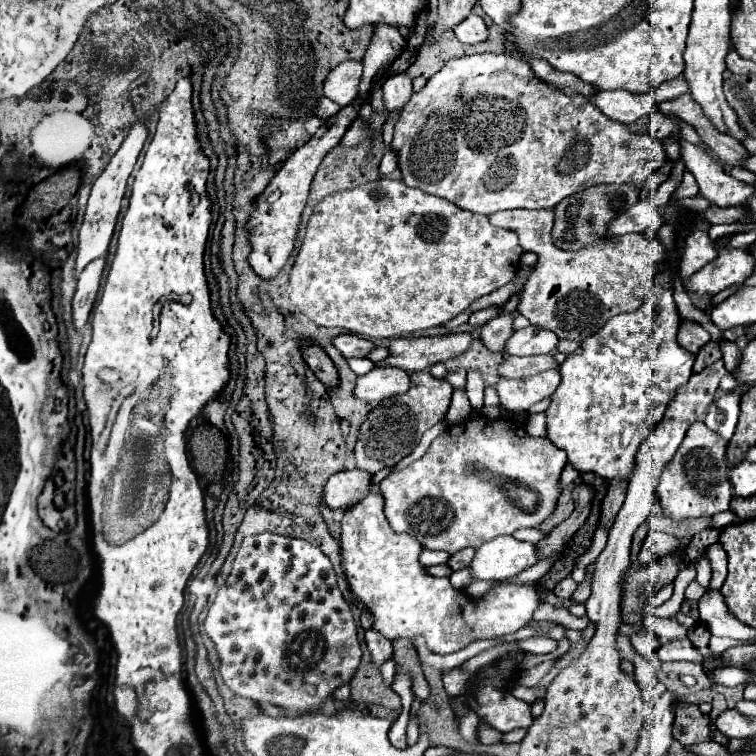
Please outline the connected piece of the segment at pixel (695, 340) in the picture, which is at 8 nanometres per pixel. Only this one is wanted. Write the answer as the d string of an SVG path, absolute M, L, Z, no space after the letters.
M682 320L682 326L678 330L678 344L682 348L696 354L708 342L710 342L710 334L700 324L690 322L690 320Z

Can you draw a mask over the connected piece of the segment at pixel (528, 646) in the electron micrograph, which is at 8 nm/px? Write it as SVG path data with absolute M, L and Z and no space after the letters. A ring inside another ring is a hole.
M532 636L526 640L518 640L516 644L518 648L522 648L522 652L530 652L530 654L548 654L554 652L558 642L548 638L548 636Z

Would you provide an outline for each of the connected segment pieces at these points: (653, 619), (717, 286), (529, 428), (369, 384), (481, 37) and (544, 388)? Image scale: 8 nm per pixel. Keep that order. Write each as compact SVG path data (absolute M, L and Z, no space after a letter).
M646 616L644 624L654 630L658 636L662 636L664 642L670 640L682 640L686 636L686 628L682 624L678 624L676 618L660 618L660 616Z
M724 248L718 256L704 268L684 278L684 290L694 290L694 294L710 294L740 286L754 270L754 256L740 248Z
M540 412L540 414L530 414L526 418L526 432L530 436L536 436L536 438L548 438L546 436L546 414Z
M372 368L368 374L358 376L354 396L364 402L380 402L392 394L402 394L410 388L410 372L396 368Z
M470 14L466 20L462 20L456 28L454 28L454 34L456 38L462 42L462 44L478 44L478 42L484 42L488 38L488 30L486 30L486 24L480 16L476 14Z
M546 370L530 378L522 380L506 380L500 378L496 384L496 390L500 394L502 406L512 412L524 412L532 404L540 402L542 398L548 398L554 394L554 390L560 384L560 372L558 370Z

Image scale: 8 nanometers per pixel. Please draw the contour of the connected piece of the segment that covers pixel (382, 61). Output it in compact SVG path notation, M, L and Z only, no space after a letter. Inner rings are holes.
M374 26L372 42L370 42L370 46L368 46L368 50L362 58L364 74L362 74L362 82L360 82L360 98L368 98L374 74L382 66L394 62L404 48L406 48L406 40L398 32L398 28L394 28L394 26Z

